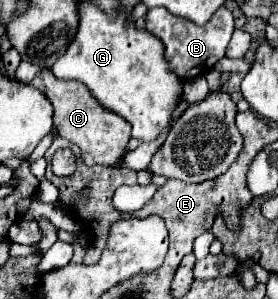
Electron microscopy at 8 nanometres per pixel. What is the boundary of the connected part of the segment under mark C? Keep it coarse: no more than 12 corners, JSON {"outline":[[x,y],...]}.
{"outline":[[41,70],[57,136],[87,166],[117,166],[131,126],[81,82]]}

